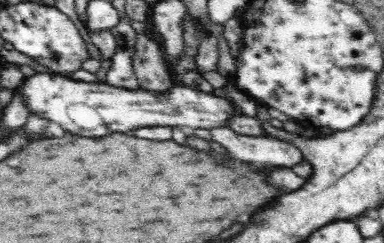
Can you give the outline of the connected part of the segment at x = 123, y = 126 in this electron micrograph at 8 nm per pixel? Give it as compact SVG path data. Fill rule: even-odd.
M37 72L25 79L23 95L25 95L25 101L29 105L31 114L37 114L41 118L49 118L49 120L61 124L61 128L65 128L67 132L81 134L81 136L105 136L109 132L127 132L131 128L150 126L180 127L188 131L196 128L208 129L217 125L227 125L226 120L231 115L243 115L241 109L235 107L228 99L216 96L213 93L198 91L187 85L181 85L181 83L174 83L161 93L161 91L151 91L151 89L141 87L136 89L123 88L111 86L106 82L84 82L63 74Z

